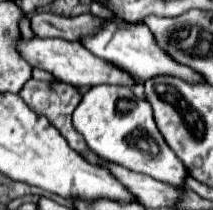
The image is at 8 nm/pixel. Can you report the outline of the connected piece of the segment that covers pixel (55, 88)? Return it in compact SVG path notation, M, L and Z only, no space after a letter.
M31 78L21 88L19 96L25 100L25 104L29 108L33 108L37 114L45 116L63 134L63 138L69 142L69 146L73 150L77 150L79 154L83 154L91 164L97 164L97 166L107 164L107 160L101 160L97 154L89 152L89 146L85 144L83 136L71 124L71 114L81 100L81 94L77 92L75 86L65 84L65 82L47 84L47 82L39 82L39 80Z

